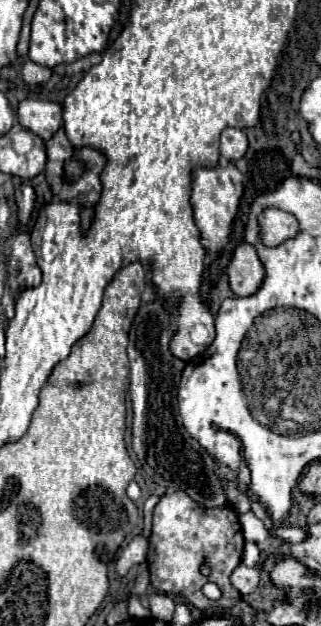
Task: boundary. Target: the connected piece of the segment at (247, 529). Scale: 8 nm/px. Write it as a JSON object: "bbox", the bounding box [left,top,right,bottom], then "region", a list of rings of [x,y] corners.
{"bbox":[239,512,267,542],"region":[[[247,512],[243,516],[239,516],[239,522],[241,522],[241,528],[243,528],[243,534],[245,534],[245,540],[250,542],[256,542],[257,538],[253,536],[261,536],[262,530],[267,530],[265,524],[253,514],[253,512]]]}

